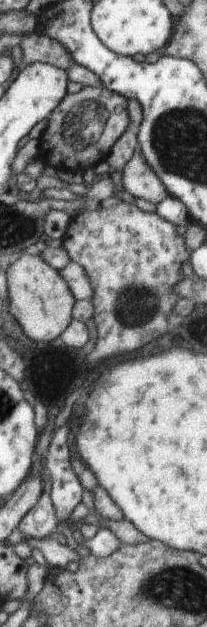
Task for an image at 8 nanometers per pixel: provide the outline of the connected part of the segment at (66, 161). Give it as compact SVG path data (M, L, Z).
M84 87L77 93L65 96L63 103L49 116L48 125L41 135L40 158L45 166L54 167L56 170L70 170L83 173L87 169L94 168L95 163L101 159L107 159L107 153L119 136L131 125L128 114L128 98L124 94L108 90L105 87Z

